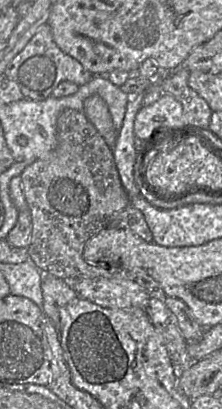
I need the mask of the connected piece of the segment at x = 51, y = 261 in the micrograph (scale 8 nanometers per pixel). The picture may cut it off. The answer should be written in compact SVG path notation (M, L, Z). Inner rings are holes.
M62 111L57 118L56 135L55 148L44 158L28 165L20 174L32 223L31 241L27 248L29 259L43 274L52 274L60 279L107 278L132 281L143 287L152 298L165 303L175 315L187 341L199 340L205 329L196 321L186 303L167 296L160 284L144 270L93 264L83 258L87 241L104 229L126 229L146 242L152 242L153 236L144 215L132 205L131 197L120 180L112 148L84 111Z

